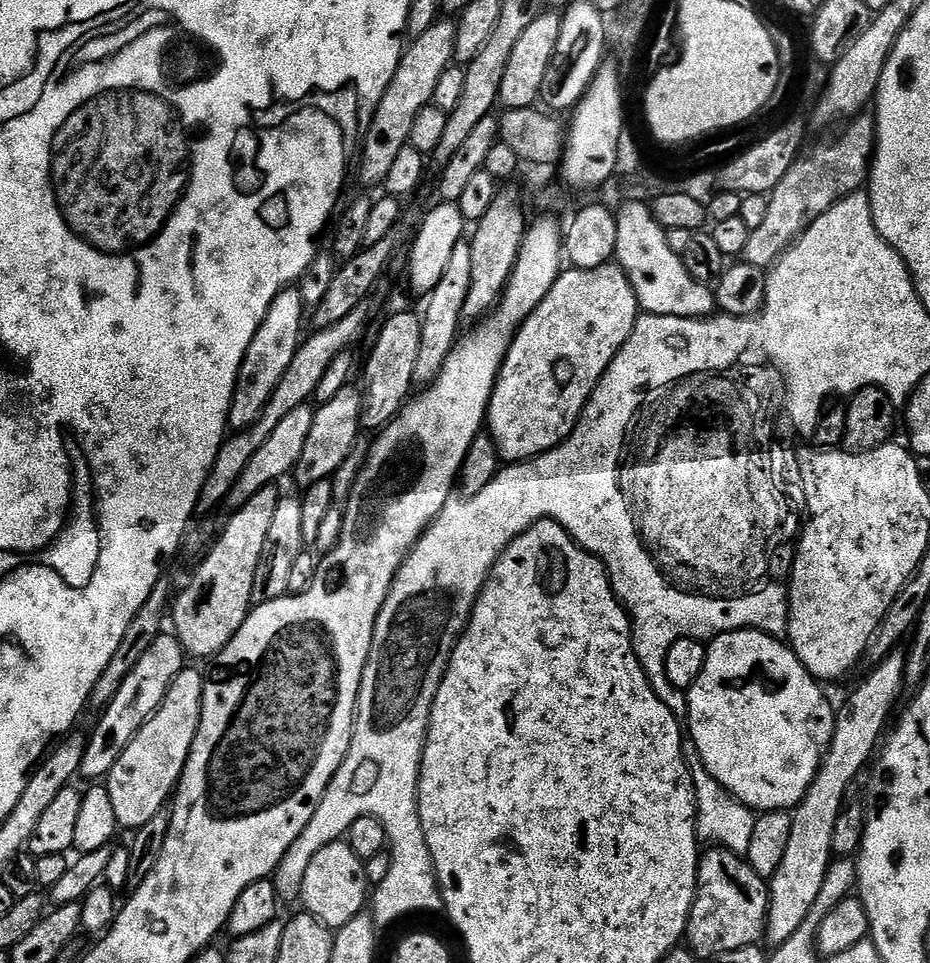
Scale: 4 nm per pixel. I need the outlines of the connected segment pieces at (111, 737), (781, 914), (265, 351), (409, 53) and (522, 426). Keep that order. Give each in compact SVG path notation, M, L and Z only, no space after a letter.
M161 634L158 638L154 638L154 642L150 642L150 650L146 650L146 654L142 654L142 659L138 661L138 666L130 670L118 694L114 694L112 701L97 719L101 720L97 722L92 737L90 735L87 737L84 757L80 763L81 777L85 776L88 782L96 782L107 777L114 762L122 758L122 750L130 746L138 730L156 713L162 698L166 698L168 687L184 667L186 667L186 653L184 647L180 645L180 639L174 634Z
M896 648L869 671L872 673L849 694L848 701L842 706L839 705L834 738L823 762L820 763L810 790L804 796L804 801L796 805L792 812L790 842L786 846L785 856L782 857L782 866L778 866L770 881L766 940L769 940L772 946L784 944L786 938L790 938L790 934L794 934L794 930L798 930L798 926L806 922L814 906L814 898L818 898L818 890L822 890L828 865L834 859L834 822L838 822L838 814L846 807L844 795L847 794L848 787L855 782L856 775L864 767L864 771L869 767L870 761L881 747L882 737L885 735L884 726L892 714L892 706L899 698L900 691L905 691L906 688L904 671L907 661L905 649Z
M289 286L278 293L274 298L274 302L270 306L270 310L266 310L266 318L262 318L262 326L258 326L258 330L254 334L254 338L246 350L246 358L240 367L240 373L236 379L236 389L232 395L232 405L228 411L229 429L243 430L251 428L252 423L262 414L262 410L266 410L266 406L270 402L274 390L278 390L278 382L282 382L286 370L290 370L290 362L294 362L294 354L300 349L302 343L302 335L300 336L300 331L303 330L304 324L306 328L304 300L300 297L298 289L299 287Z
M452 18L436 20L434 26L430 26L430 30L422 34L422 38L412 40L401 54L398 70L394 78L390 78L390 86L386 86L386 94L382 94L374 110L374 118L362 136L362 147L359 149L360 180L366 187L383 185L386 174L390 174L392 164L398 159L398 154L403 148L409 147L410 130L414 127L414 118L418 118L418 110L433 103L438 78L454 64L452 55L456 23Z
M618 263L603 264L594 270L569 267L567 270L561 271L559 278L554 282L554 286L550 286L550 294L546 294L546 298L542 298L542 302L538 302L536 309L525 318L524 324L516 332L516 337L512 340L510 350L500 366L500 376L497 378L496 385L492 391L492 401L488 404L486 428L493 442L496 443L496 450L500 453L501 461L519 462L532 460L535 456L540 456L544 452L549 452L552 448L557 448L563 440L568 439L570 433L576 428L576 423L580 420L580 415L586 406L586 402L591 398L592 392L598 386L598 382L604 377L605 370L608 369L610 362L618 354L618 350L622 350L626 338L630 338L630 334L636 325L636 317L641 315L641 312L638 298L635 296L631 282L628 281L627 275Z

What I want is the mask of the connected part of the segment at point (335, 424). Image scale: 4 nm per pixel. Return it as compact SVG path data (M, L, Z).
M347 386L325 404L314 411L314 426L310 426L310 438L306 438L306 450L302 450L302 458L298 458L294 469L294 477L302 486L309 486L320 480L335 477L335 472L348 460L356 439L362 435L360 415L364 401L359 387Z

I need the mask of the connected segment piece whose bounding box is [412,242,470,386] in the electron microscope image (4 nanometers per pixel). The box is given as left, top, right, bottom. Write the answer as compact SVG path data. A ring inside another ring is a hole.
M461 242L454 246L454 255L446 266L446 274L442 274L442 282L438 282L438 286L434 286L434 290L426 297L428 305L422 311L422 343L414 365L413 385L427 386L434 383L446 358L456 349L462 336L460 324L466 306L466 294L470 294L470 243Z

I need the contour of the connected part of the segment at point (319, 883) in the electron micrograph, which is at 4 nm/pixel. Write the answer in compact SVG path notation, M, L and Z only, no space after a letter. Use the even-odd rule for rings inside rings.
M347 842L322 846L322 850L310 858L310 866L306 866L306 874L302 878L300 900L304 904L303 911L333 930L346 926L346 922L365 911L370 900L370 885L364 867L365 861L350 850Z

